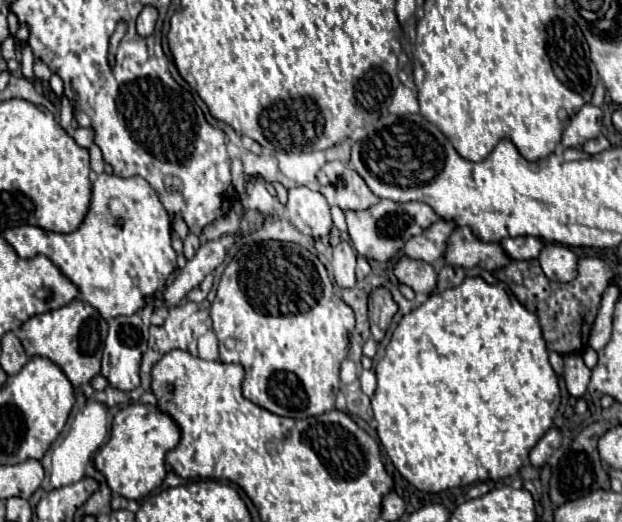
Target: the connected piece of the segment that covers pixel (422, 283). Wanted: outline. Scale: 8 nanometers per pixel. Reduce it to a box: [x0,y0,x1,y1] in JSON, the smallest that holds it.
[393,256,437,294]

